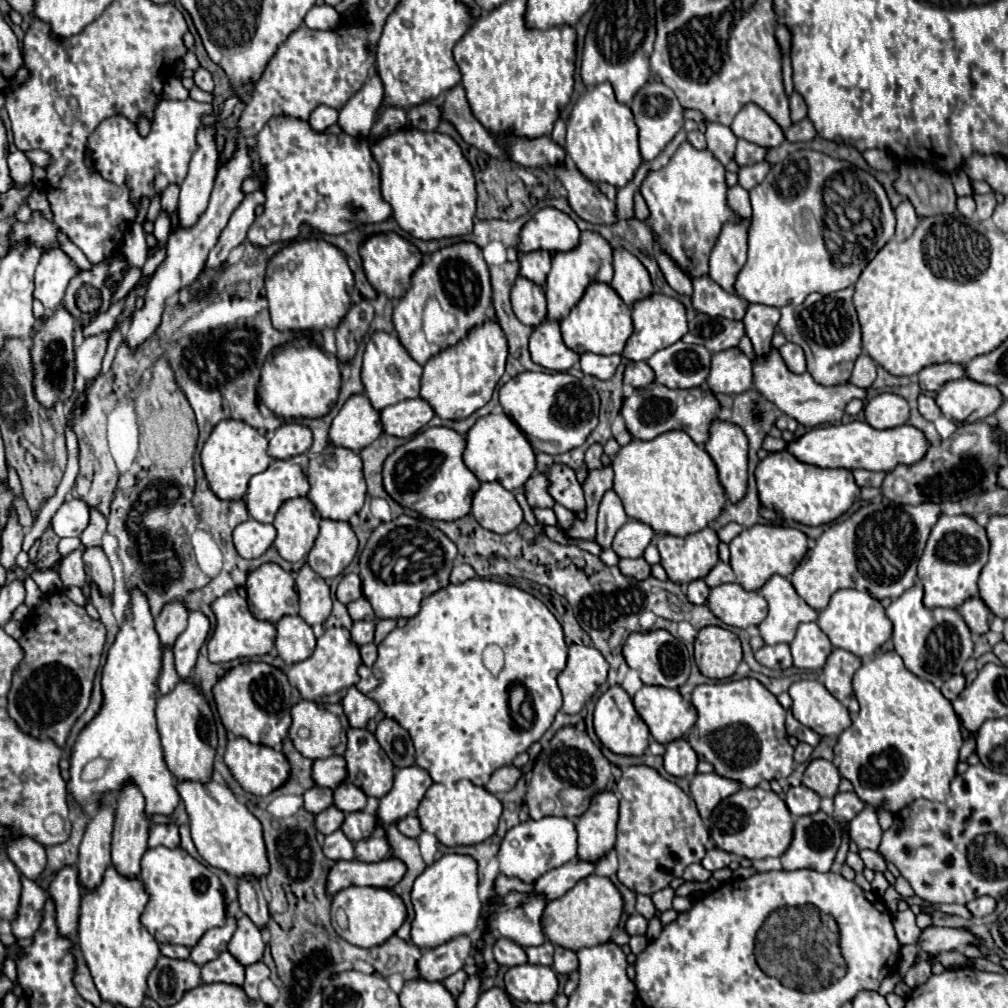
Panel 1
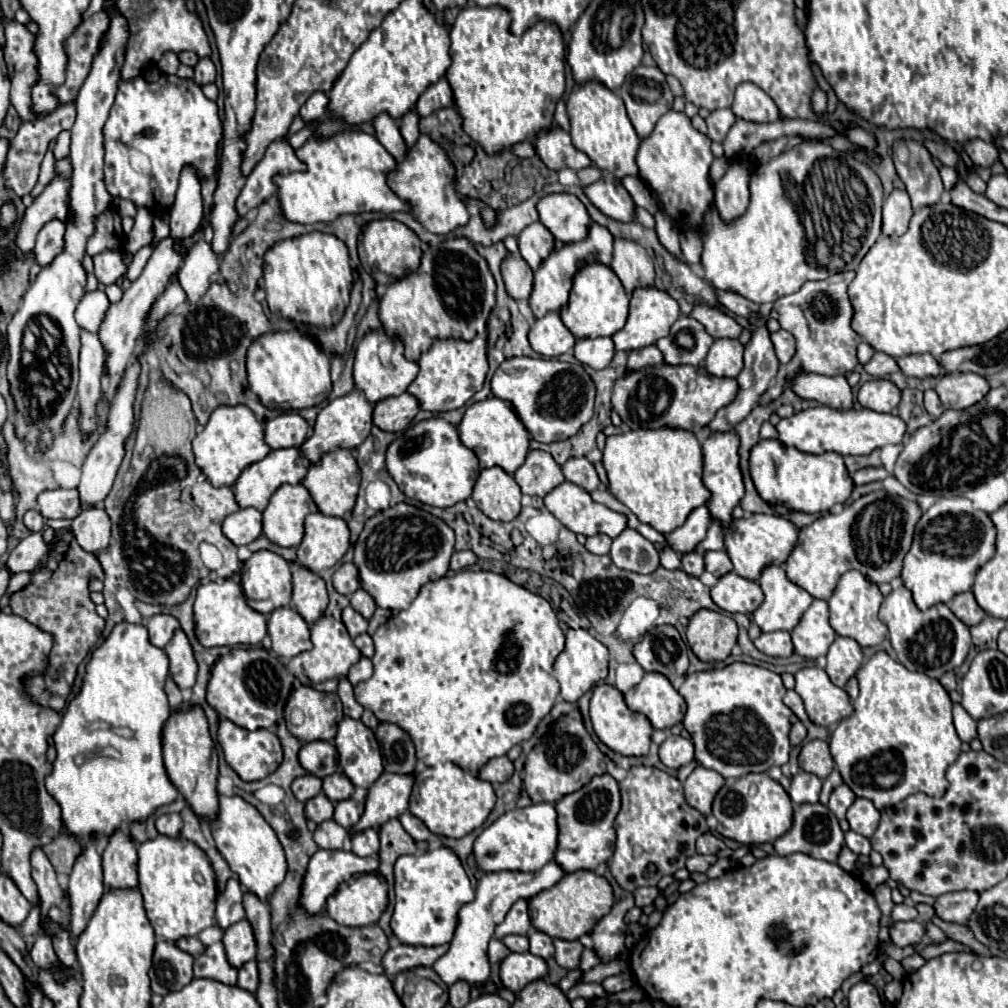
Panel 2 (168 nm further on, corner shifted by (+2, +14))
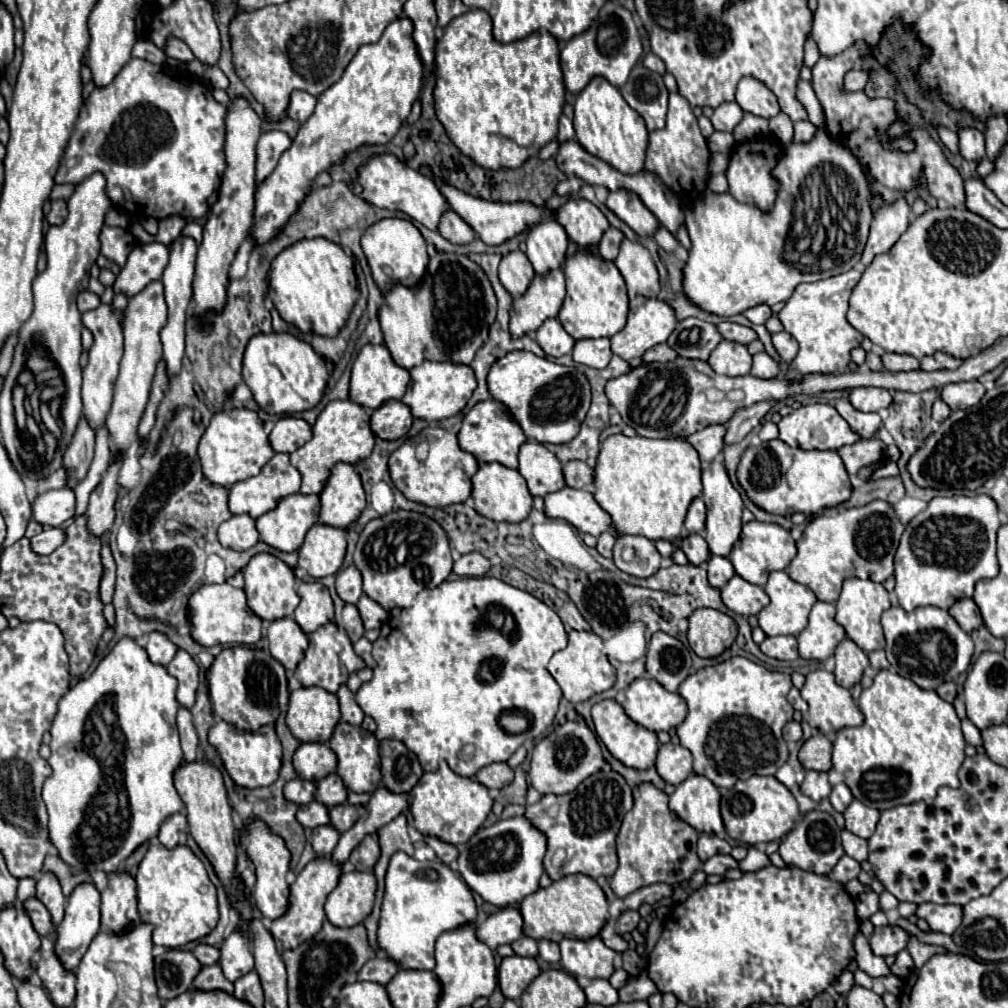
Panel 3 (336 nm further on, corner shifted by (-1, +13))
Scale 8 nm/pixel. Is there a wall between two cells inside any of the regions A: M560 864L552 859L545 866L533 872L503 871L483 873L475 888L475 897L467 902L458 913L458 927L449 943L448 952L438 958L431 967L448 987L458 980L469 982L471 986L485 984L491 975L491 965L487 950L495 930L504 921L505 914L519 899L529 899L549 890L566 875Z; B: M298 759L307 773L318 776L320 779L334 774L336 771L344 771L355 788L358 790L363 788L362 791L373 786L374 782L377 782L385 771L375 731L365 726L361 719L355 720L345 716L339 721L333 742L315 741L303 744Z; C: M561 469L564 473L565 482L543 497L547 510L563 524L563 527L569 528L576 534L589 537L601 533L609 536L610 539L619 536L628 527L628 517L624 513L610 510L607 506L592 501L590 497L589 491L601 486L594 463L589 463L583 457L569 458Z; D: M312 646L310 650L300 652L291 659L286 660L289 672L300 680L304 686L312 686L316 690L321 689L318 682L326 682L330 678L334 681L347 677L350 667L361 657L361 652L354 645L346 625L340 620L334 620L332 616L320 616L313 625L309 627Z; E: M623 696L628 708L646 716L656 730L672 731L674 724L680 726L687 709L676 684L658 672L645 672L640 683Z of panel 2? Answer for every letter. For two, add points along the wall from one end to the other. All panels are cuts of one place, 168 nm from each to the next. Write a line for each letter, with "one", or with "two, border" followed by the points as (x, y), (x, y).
A: one
B: two, border (332, 743), (335, 745), (338, 767), (340, 769)
C: two, border (565, 481), (576, 483), (588, 491)
D: one
E: one

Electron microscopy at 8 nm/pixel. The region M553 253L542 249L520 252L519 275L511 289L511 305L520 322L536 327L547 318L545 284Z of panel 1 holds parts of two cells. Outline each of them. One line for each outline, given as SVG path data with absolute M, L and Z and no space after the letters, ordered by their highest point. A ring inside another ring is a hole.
M542 249L520 252L518 261L520 263L519 275L532 280L532 283L545 287L548 272L551 269L553 253Z
M518 275L511 289L511 305L520 322L536 327L547 318L545 287Z

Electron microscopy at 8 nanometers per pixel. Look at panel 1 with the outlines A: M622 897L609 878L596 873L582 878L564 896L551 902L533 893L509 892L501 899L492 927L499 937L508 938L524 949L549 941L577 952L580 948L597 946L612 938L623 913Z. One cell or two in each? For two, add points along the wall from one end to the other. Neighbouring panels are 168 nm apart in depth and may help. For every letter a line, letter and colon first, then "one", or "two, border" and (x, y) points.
A: two, border (547, 902), (540, 916), (541, 931), (547, 940)

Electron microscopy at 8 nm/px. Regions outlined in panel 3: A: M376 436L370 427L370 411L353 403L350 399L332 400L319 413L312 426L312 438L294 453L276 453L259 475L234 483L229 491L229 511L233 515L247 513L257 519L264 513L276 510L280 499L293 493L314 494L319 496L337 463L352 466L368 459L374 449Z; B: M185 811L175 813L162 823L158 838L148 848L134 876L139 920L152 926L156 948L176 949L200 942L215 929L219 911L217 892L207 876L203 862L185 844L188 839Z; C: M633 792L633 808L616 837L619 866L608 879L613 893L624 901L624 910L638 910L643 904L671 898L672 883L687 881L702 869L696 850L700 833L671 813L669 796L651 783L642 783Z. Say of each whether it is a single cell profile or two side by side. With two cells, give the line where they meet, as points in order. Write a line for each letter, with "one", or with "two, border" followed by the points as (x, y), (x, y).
A: two, border (289, 454), (289, 462), (301, 478), (298, 492)
B: two, border (157, 838), (170, 849), (180, 844), (185, 845)
C: two, border (670, 884), (668, 882), (654, 882), (642, 886), (622, 899)

